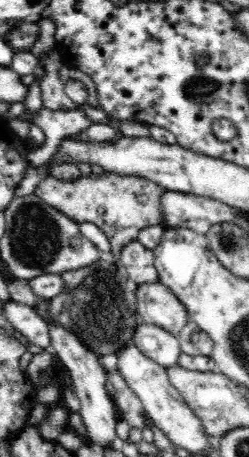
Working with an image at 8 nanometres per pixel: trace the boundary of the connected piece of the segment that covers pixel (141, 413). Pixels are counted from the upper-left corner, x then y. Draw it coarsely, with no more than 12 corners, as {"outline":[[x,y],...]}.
{"outline":[[105,369],[120,418],[147,429],[144,406],[118,370]]}

